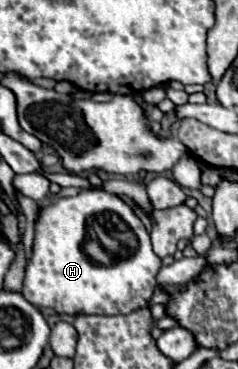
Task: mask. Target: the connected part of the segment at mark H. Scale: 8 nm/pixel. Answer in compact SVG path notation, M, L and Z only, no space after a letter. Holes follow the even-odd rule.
M104 190L80 192L72 198L60 198L40 208L36 218L36 236L34 236L34 254L26 268L22 294L36 308L54 308L60 314L130 314L132 310L144 308L152 298L156 288L156 274L162 266L162 260L154 254L150 236L140 222L140 218L116 196ZM100 214L116 214L122 220L128 220L128 230L134 234L136 244L128 250L134 250L124 260L112 264L98 264L86 252L86 228L88 218Z

